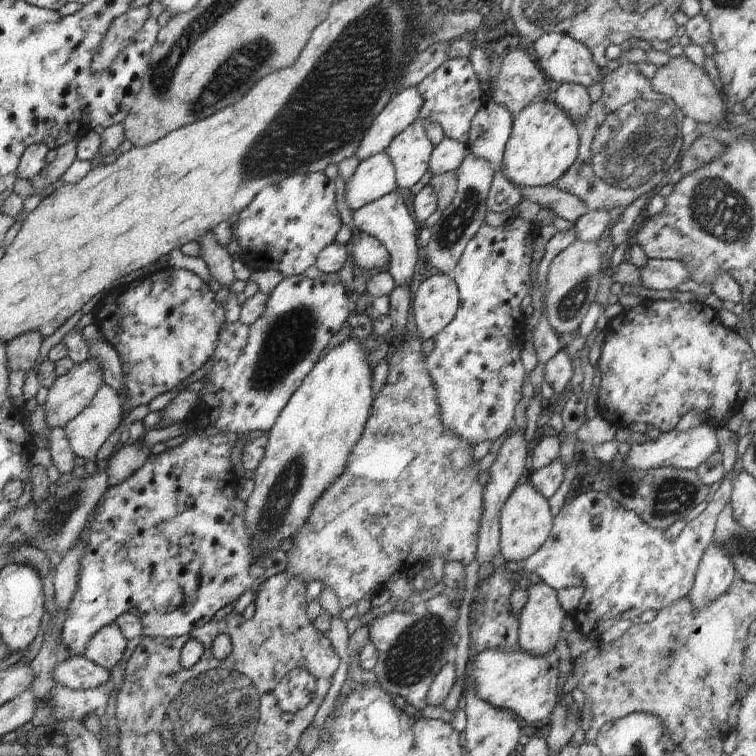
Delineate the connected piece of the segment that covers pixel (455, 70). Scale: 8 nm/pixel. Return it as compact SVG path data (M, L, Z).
M452 58L442 62L438 70L426 75L426 78L415 86L424 98L422 108L418 110L418 119L430 120L438 124L444 131L445 137L467 144L471 120L474 114L491 100L489 93L482 92L480 82L474 73L472 64L466 58Z

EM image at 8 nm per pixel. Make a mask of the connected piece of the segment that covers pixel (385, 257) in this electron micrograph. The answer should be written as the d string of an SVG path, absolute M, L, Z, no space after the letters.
M360 231L358 234L352 235L349 241L352 244L350 254L362 270L379 271L386 269L391 256L384 244L381 244L377 238Z

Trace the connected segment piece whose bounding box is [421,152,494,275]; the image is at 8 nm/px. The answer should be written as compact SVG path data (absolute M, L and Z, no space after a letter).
M471 152L457 168L456 174L458 184L454 200L446 210L442 211L440 219L430 227L431 237L428 244L421 248L422 262L434 266L434 269L438 270L440 274L447 275L451 275L454 268L458 266L466 245L474 238L474 234L484 223L484 218L489 212L486 209L486 200L488 192L490 192L490 185L494 180L494 172L490 162L478 158Z

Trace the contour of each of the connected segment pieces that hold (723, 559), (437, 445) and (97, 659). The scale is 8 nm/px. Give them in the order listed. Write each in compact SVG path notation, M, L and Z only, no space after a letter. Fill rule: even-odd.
M710 543L700 559L692 588L688 594L692 606L702 610L710 602L718 600L722 594L730 590L732 582L736 580L736 575L732 558L724 554L718 544Z
M408 333L405 336L405 341L400 342L400 344L395 345L392 351L392 358L388 358L389 364L389 374L386 378L386 382L384 382L384 386L382 386L382 390L375 396L374 401L372 403L370 414L366 424L364 425L364 432L362 436L360 436L360 440L358 440L358 444L352 448L352 452L350 452L350 456L348 456L348 464L346 464L346 470L344 470L344 474L340 474L340 478L328 488L328 490L324 490L322 492L322 498L318 498L318 502L314 502L314 508L312 508L312 514L310 514L310 518L308 518L308 522L294 534L294 538L291 538L294 543L294 548L286 553L288 556L288 566L287 570L289 574L292 576L296 576L296 578L300 578L304 584L308 585L312 582L312 579L318 580L318 582L322 582L323 586L328 586L334 594L336 594L336 598L339 600L339 606L341 609L350 608L352 604L358 604L366 594L376 593L383 588L386 588L386 584L390 582L392 576L396 576L396 574L407 574L410 572L410 568L416 566L416 564L424 564L428 565L430 560L434 558L434 556L441 556L444 558L445 562L450 562L450 560L454 560L454 562L460 563L463 567L468 564L472 564L474 562L474 558L477 557L477 544L478 544L478 530L480 530L480 518L482 518L482 490L484 490L484 486L480 485L478 482L478 474L481 473L479 461L476 458L472 458L472 448L468 442L464 442L462 438L458 438L458 436L454 436L448 428L444 428L444 424L442 424L442 420L440 420L440 404L438 404L438 398L436 398L436 388L434 388L434 382L432 382L432 378L430 378L430 374L428 374L428 369L426 368L426 354L422 351L422 342L423 340L420 337L410 337L411 334Z
M116 621L98 630L88 642L84 656L98 666L111 670L122 660L127 640L124 638Z

